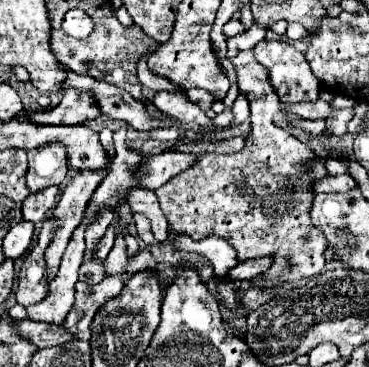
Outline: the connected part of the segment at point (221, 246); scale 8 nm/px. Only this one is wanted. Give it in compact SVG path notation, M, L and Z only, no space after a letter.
M175 236L173 244L175 244L177 250L197 252L197 254L207 256L219 278L223 278L233 266L239 264L235 248L231 248L223 238L207 238L207 240L201 240L201 242L195 242L187 236Z

